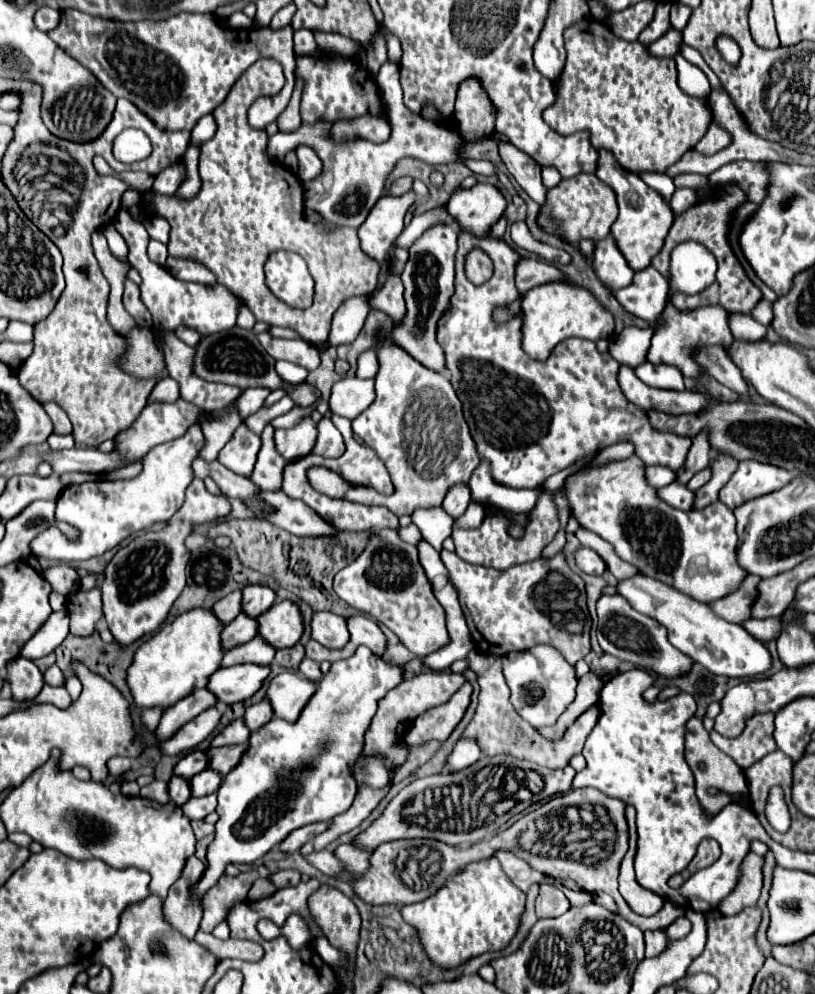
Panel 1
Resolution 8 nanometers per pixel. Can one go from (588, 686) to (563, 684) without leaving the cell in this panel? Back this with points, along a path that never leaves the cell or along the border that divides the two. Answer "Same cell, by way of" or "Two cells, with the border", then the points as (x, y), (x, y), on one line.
Two cells, with the border (539, 730), (540, 728), (552, 727), (556, 724), (560, 716), (565, 712), (565, 709), (575, 700), (577, 679)

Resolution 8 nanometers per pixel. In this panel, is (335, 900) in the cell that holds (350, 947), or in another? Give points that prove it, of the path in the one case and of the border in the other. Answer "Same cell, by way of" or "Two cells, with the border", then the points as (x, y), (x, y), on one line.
Same cell, by way of (342, 924)

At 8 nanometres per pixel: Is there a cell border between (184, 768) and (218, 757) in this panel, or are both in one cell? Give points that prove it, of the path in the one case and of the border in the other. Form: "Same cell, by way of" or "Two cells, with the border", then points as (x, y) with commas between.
Two cells, with the border (205, 751), (205, 755), (208, 757), (207, 769)

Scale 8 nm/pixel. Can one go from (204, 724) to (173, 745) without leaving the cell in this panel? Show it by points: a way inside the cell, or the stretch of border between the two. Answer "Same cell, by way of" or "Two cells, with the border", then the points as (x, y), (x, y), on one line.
Same cell, by way of (191, 742)

